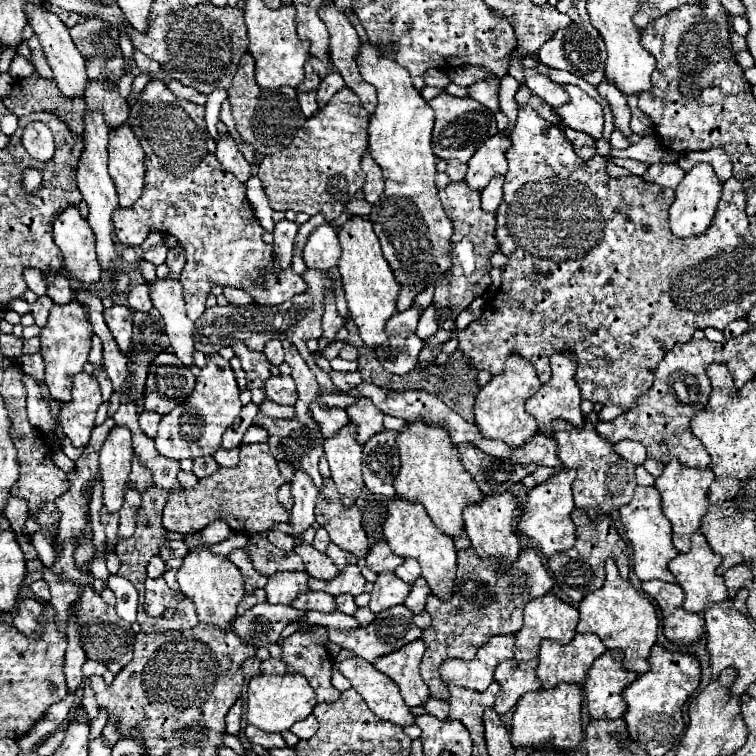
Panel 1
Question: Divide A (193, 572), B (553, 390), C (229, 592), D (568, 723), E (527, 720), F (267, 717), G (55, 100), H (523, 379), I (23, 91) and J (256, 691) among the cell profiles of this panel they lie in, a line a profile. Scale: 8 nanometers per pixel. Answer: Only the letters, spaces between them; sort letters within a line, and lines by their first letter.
A C
B
D E
F J
G I
H

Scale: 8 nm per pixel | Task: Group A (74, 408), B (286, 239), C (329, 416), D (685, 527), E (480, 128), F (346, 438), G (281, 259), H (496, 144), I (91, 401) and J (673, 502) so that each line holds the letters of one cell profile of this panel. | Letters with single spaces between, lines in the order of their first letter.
A I
B G
C
D J
E
F
H

